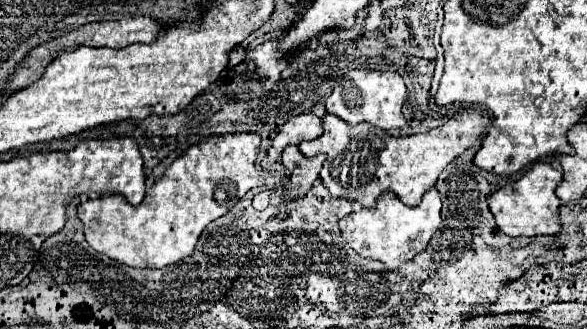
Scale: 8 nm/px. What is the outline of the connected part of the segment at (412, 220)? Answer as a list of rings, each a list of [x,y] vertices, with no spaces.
[[[430,188],[422,202],[418,206],[406,206],[402,204],[394,192],[386,190],[380,194],[374,208],[362,208],[358,212],[352,212],[340,220],[340,232],[342,238],[360,254],[366,258],[376,258],[384,262],[390,270],[400,268],[400,264],[412,260],[416,254],[420,254],[440,224],[440,194],[436,188]]]

